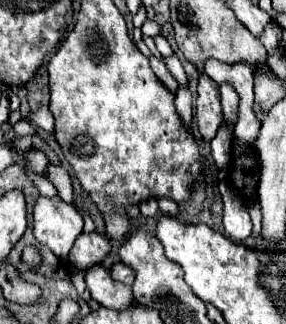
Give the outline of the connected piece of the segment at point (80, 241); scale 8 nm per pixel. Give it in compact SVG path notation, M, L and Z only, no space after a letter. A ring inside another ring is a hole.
M83 232L75 240L75 244L69 252L69 266L74 273L71 280L79 296L85 301L91 299L84 280L85 270L91 264L99 264L109 252L111 252L111 242L97 232L91 232L91 234Z

